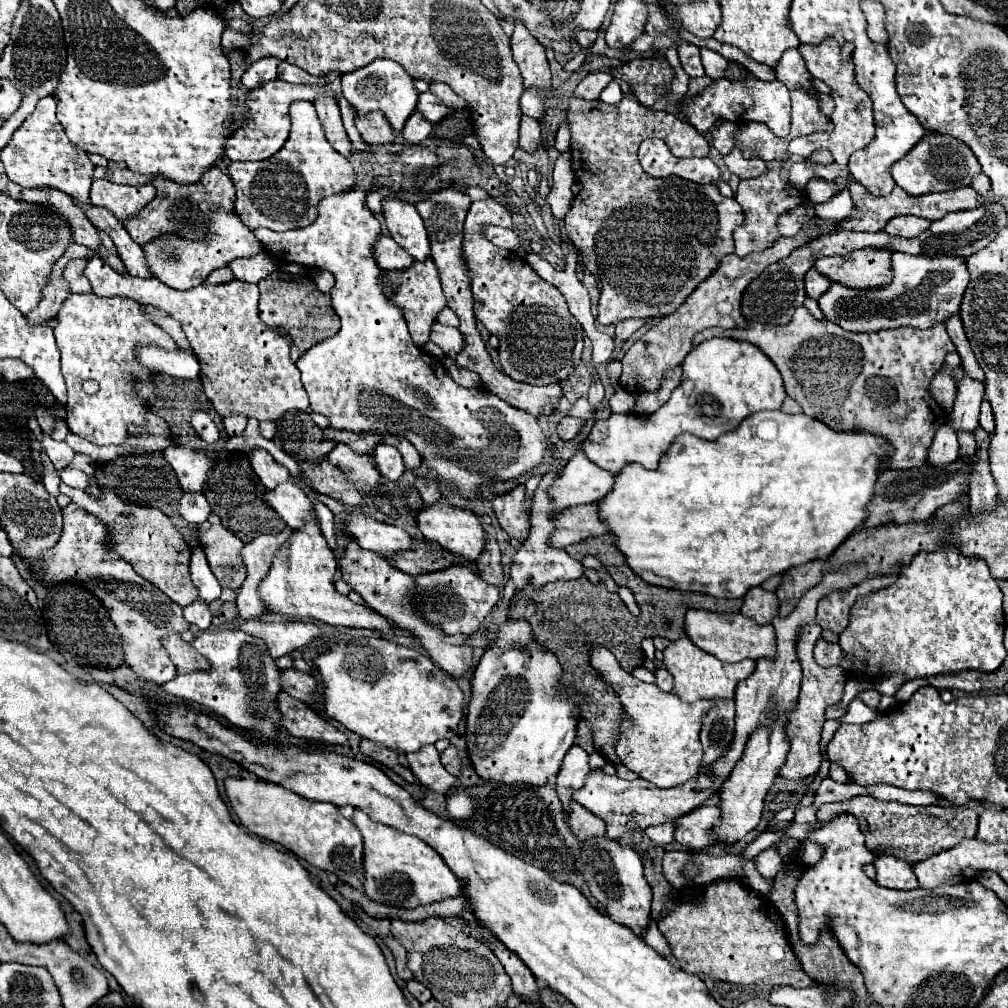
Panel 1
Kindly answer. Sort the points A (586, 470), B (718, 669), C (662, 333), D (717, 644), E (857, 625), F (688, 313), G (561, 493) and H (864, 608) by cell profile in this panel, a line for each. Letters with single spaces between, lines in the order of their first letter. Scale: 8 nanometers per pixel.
A G
B
C F
D
E H

